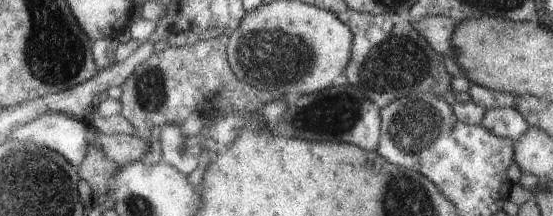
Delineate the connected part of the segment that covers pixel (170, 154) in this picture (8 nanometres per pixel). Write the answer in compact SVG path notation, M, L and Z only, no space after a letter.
M163 125L160 128L158 137L161 148L160 162L175 167L181 174L187 176L197 166L199 157L201 157L199 152L201 152L203 146L196 141L196 135L185 137L181 134L179 128L180 125Z

